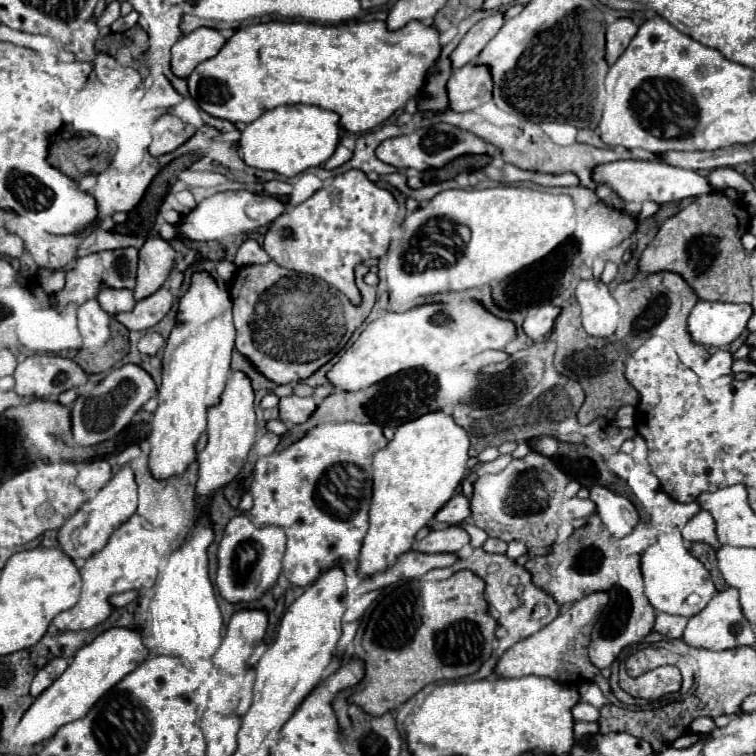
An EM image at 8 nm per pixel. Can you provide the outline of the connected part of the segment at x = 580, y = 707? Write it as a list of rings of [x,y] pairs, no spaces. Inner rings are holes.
[[[583,700],[571,708],[571,714],[575,720],[583,720],[583,722],[597,722],[599,720],[599,710]]]

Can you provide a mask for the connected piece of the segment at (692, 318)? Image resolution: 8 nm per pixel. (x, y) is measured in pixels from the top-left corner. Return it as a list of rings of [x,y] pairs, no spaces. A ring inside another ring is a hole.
[[[697,302],[689,314],[687,330],[693,342],[711,348],[731,344],[747,326],[753,310],[749,304],[729,302]]]

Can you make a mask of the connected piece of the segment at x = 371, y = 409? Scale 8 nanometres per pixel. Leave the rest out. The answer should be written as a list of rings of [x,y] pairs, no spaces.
[[[407,370],[407,372],[399,372],[371,388],[365,390],[357,390],[357,392],[345,392],[345,390],[335,390],[333,394],[329,394],[323,402],[319,402],[317,410],[313,412],[313,416],[309,416],[309,420],[295,424],[287,430],[287,434],[281,436],[281,442],[277,446],[277,450],[285,450],[289,444],[297,442],[301,436],[305,436],[305,432],[313,426],[325,424],[325,422],[375,422],[381,428],[383,426],[391,426],[397,428],[409,420],[415,420],[431,410],[435,410],[433,406],[433,398],[435,398],[435,390],[437,390],[437,378],[435,374],[429,374],[425,370]]]

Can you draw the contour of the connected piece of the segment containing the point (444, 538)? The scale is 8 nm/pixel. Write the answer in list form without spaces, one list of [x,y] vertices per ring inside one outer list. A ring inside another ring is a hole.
[[[449,526],[445,530],[429,532],[423,540],[415,544],[415,550],[419,552],[459,552],[465,544],[469,544],[469,534],[459,526]]]

